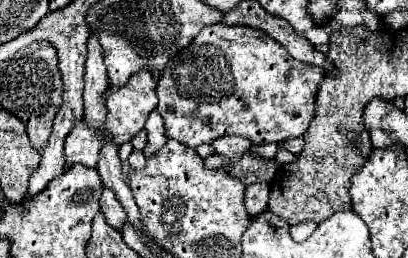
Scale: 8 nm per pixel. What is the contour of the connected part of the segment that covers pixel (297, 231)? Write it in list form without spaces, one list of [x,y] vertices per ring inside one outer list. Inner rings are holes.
[[[307,220],[307,222],[301,222],[301,224],[297,224],[297,226],[293,226],[291,228],[291,236],[295,238],[295,240],[307,240],[313,232],[315,232],[315,228],[317,228],[319,224],[317,222],[313,222],[313,220]]]

